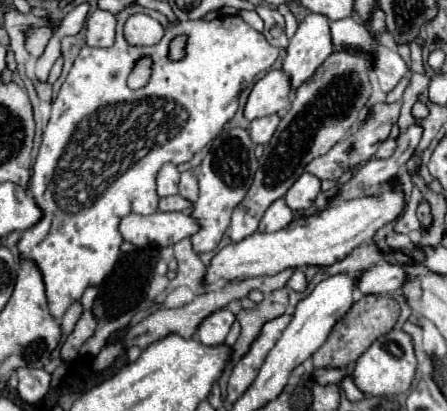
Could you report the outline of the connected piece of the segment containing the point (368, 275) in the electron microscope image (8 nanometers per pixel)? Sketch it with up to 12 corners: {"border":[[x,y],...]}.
{"border":[[398,263],[374,265],[362,273],[362,293],[386,295],[400,289],[408,271]]}

